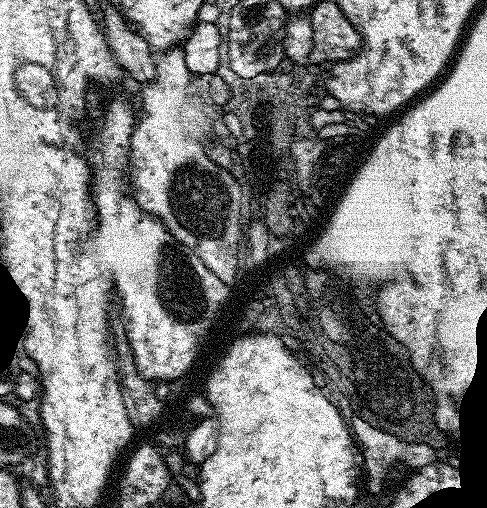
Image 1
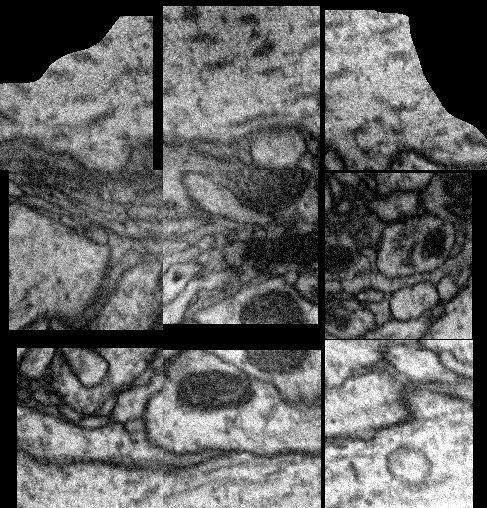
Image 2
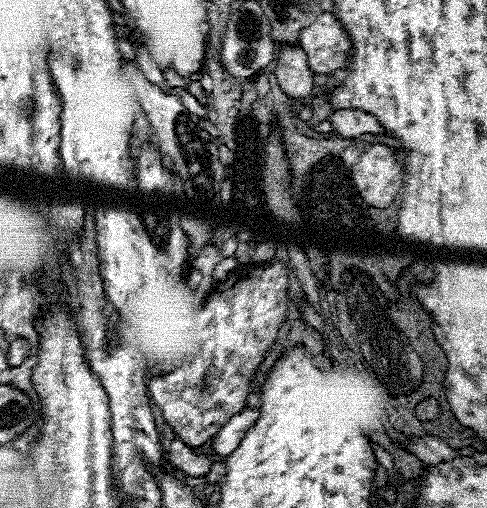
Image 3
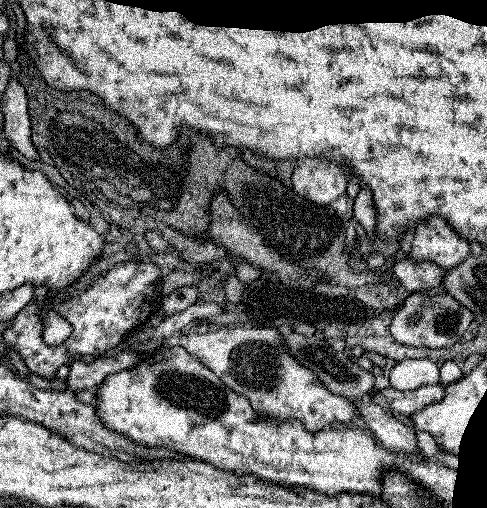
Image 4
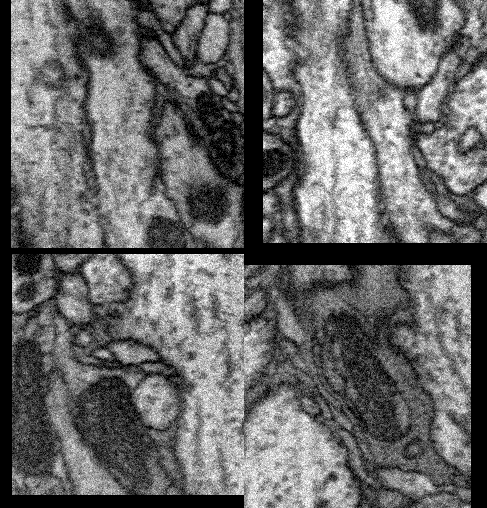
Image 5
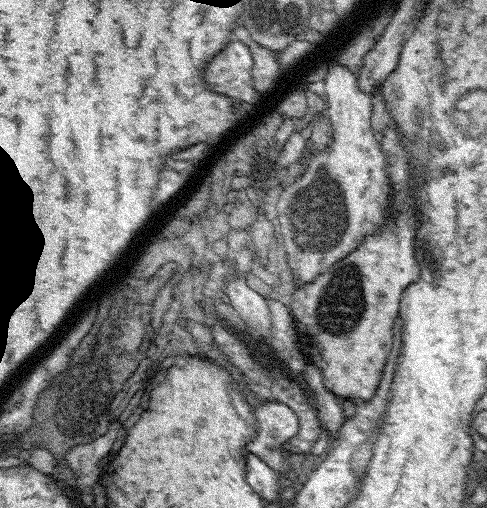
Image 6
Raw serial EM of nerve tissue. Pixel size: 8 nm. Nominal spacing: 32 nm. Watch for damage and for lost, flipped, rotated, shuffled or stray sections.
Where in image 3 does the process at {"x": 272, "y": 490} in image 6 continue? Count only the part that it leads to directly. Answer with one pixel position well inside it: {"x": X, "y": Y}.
{"x": 229, "y": 437}

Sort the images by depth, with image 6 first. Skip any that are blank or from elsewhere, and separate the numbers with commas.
6, 1, 2, 4, 5, 3

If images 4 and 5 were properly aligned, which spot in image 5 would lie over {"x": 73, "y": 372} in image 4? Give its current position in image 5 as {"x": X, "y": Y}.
{"x": 431, "y": 119}

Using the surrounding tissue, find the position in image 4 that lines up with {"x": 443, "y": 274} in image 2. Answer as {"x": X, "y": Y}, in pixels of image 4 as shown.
{"x": 449, "y": 356}

